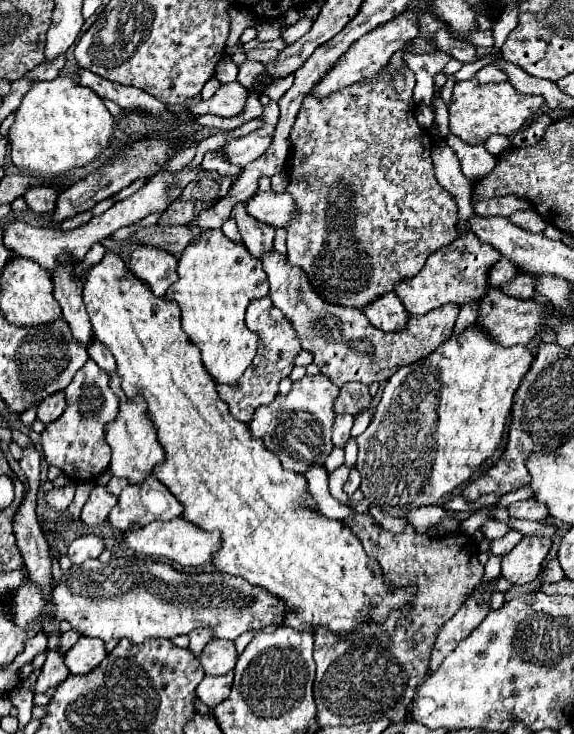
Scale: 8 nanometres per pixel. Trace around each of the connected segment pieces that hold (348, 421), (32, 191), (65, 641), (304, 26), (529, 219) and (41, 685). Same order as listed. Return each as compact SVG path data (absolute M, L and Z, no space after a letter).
M347 413L335 417L335 421L333 421L333 443L335 445L343 447L349 441L349 437L351 437L349 433L351 433L353 421L355 421L355 417L353 415L347 415Z
M33 185L33 187L29 187L25 191L23 199L27 201L27 205L35 213L45 213L45 211L53 211L55 199L57 199L57 191L51 185Z
M75 629L61 633L61 635L59 635L59 643L61 643L61 645L59 645L59 651L61 651L61 653L67 653L67 651L77 643L79 637L81 637L81 633L75 631Z
M301 19L301 21L295 23L293 27L287 27L287 29L285 29L285 35L283 35L283 37L285 37L285 43L287 43L287 45L293 45L293 43L295 43L297 39L301 39L309 29L311 29L311 21L309 21L309 19Z
M525 209L525 211L515 211L513 215L509 215L511 223L517 223L529 231L543 231L547 227L545 219L541 215L537 215L537 211Z
M47 651L47 659L45 659L43 669L41 669L37 683L35 683L35 693L45 693L47 689L55 687L67 675L69 675L69 669L63 663L63 657L57 655L55 651Z

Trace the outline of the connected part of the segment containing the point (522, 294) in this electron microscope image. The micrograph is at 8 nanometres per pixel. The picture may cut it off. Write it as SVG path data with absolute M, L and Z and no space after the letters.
M519 273L517 275L517 279L513 279L513 283L507 283L505 287L501 287L507 295L511 295L511 297L517 297L517 299L533 299L535 297L535 291L537 291L537 287L535 287L535 279L531 277L531 275L527 275L527 273Z

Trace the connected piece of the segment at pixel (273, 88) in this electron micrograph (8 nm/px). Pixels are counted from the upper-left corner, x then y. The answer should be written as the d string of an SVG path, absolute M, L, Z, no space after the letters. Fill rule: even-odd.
M291 73L289 77L279 77L279 79L271 79L271 83L263 87L263 93L269 95L271 99L279 99L291 85L293 85L293 79L295 79L295 73Z

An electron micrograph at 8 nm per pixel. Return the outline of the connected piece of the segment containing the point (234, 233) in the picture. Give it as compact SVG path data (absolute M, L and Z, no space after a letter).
M227 219L227 221L223 223L221 231L223 231L231 241L235 241L235 243L243 243L241 233L239 233L239 229L237 229L237 225L235 225L235 221L233 221L233 219Z

